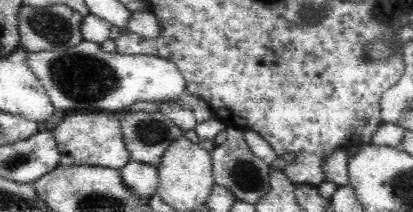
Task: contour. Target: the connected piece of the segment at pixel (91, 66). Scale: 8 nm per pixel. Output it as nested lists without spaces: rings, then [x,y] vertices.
[[[84,40],[68,51],[29,52],[26,62],[58,110],[90,114],[98,110],[124,110],[140,101],[154,104],[178,101],[184,108],[192,109],[197,122],[212,119],[210,105],[187,90],[177,67],[155,55],[106,53],[98,42]]]

